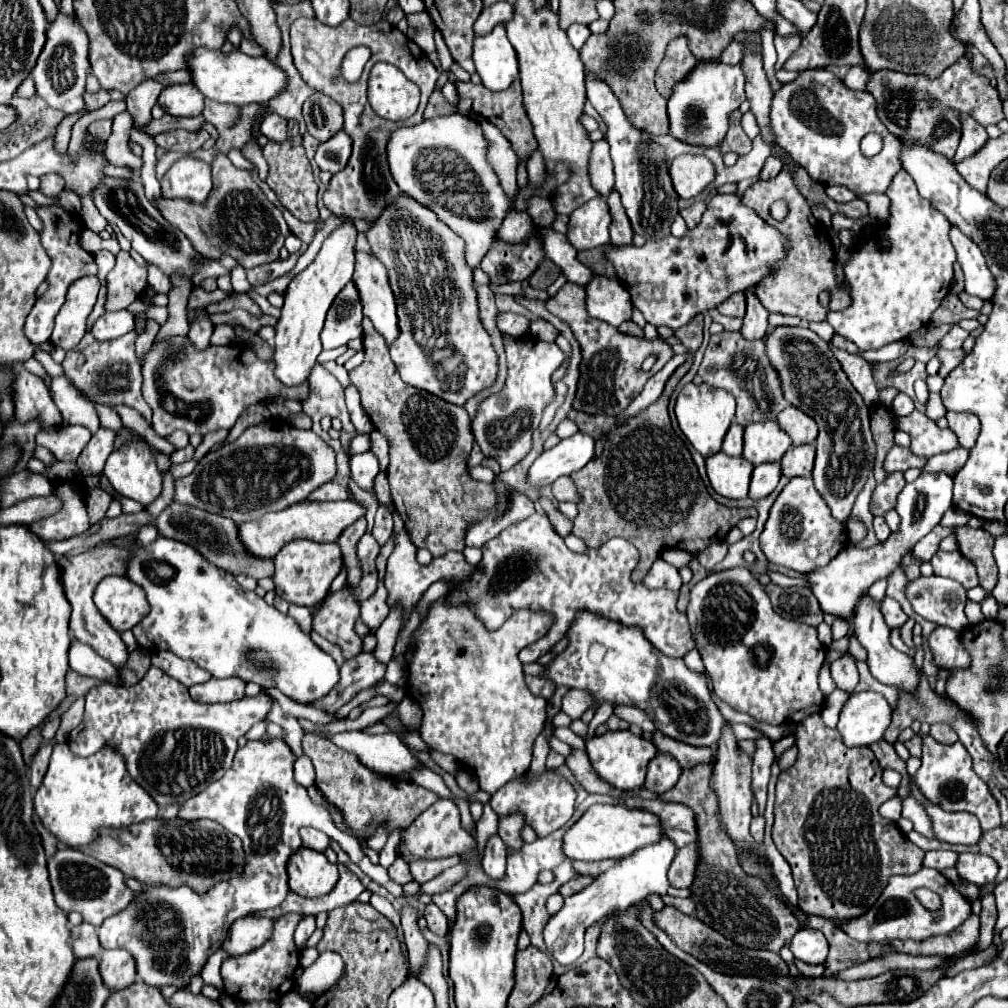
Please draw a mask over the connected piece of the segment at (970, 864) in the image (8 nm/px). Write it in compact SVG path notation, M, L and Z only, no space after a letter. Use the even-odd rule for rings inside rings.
M959 854L957 860L957 872L965 882L971 882L975 886L993 884L999 874L999 864L985 854Z

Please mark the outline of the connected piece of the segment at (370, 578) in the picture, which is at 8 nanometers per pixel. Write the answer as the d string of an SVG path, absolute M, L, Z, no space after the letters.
M365 534L359 542L357 542L357 558L361 562L361 570L363 570L363 576L361 576L361 582L351 588L351 586L343 586L341 590L329 594L323 602L321 602L321 608L313 614L313 630L327 638L329 642L333 644L339 644L341 650L343 650L343 656L345 658L353 658L357 654L363 652L363 640L361 636L355 632L355 622L359 618L359 604L363 598L369 598L375 588L377 588L377 568L375 568L375 558L379 554L379 544L373 540L371 534Z

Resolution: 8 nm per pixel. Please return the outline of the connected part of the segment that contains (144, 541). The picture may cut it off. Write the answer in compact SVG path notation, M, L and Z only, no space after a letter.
M152 522L142 526L141 529L137 534L137 538L144 547L148 546L158 537L158 531Z

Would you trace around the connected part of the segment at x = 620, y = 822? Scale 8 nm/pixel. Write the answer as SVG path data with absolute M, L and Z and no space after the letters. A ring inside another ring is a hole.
M595 804L565 832L563 850L567 858L585 862L625 858L643 846L659 842L661 838L663 834L657 814L649 814L647 810L629 810L625 804Z

